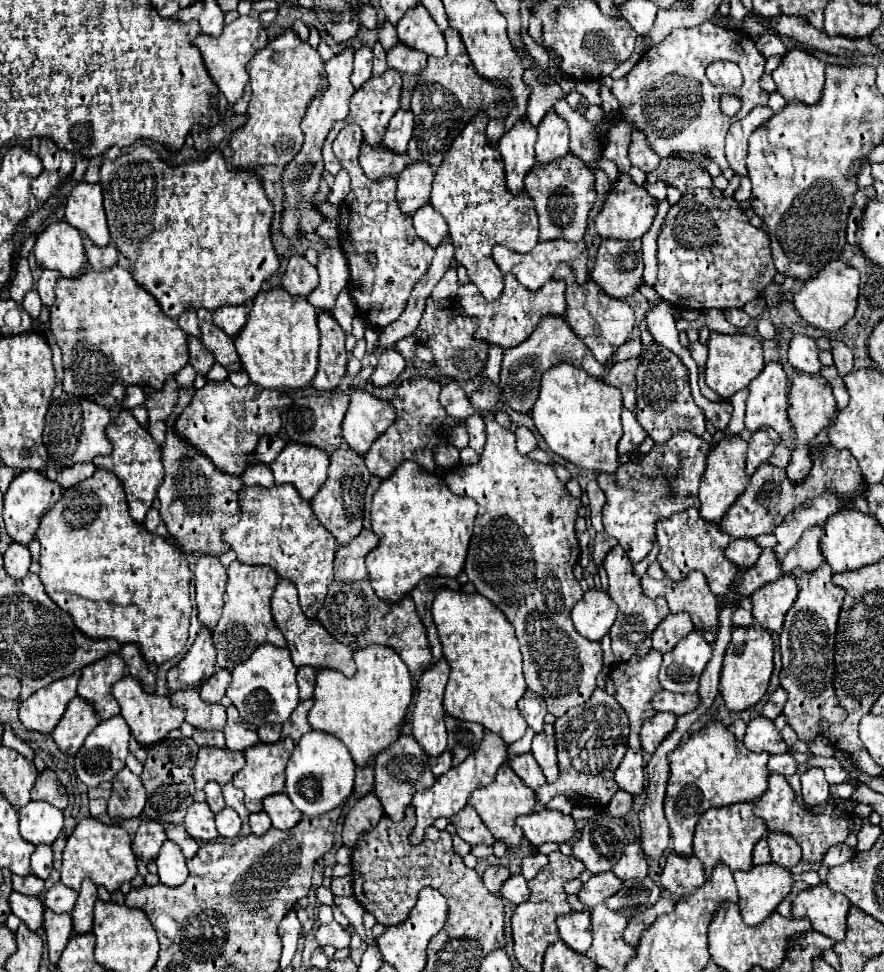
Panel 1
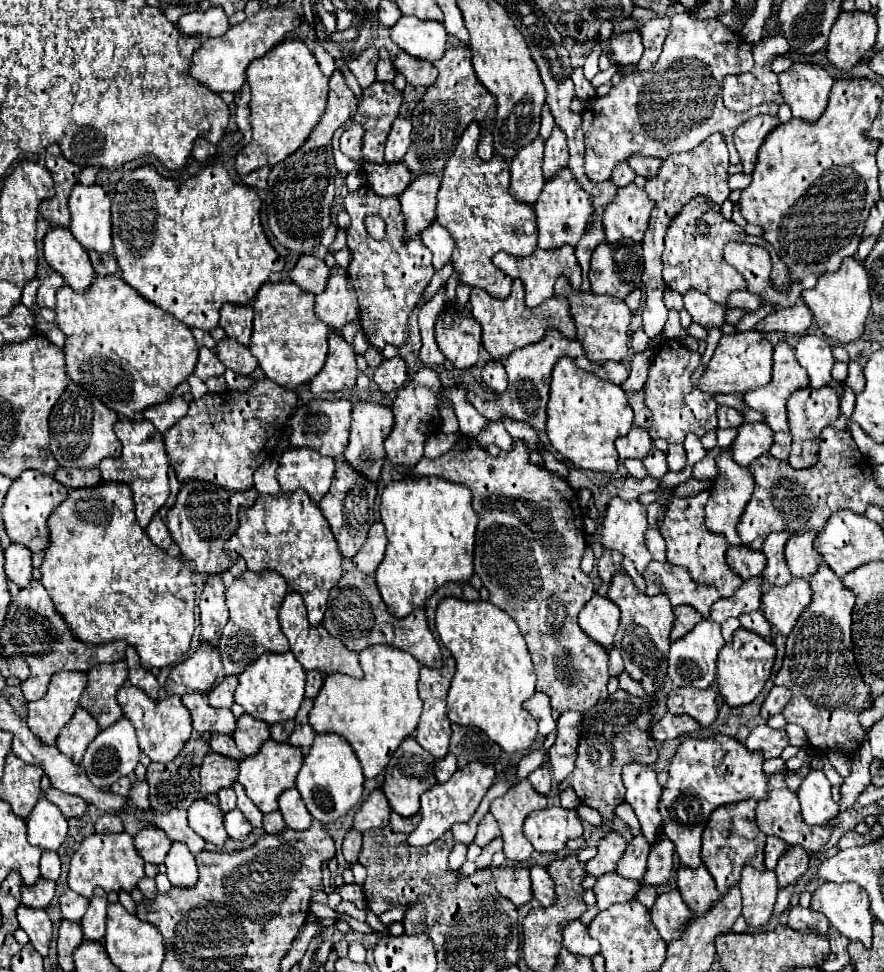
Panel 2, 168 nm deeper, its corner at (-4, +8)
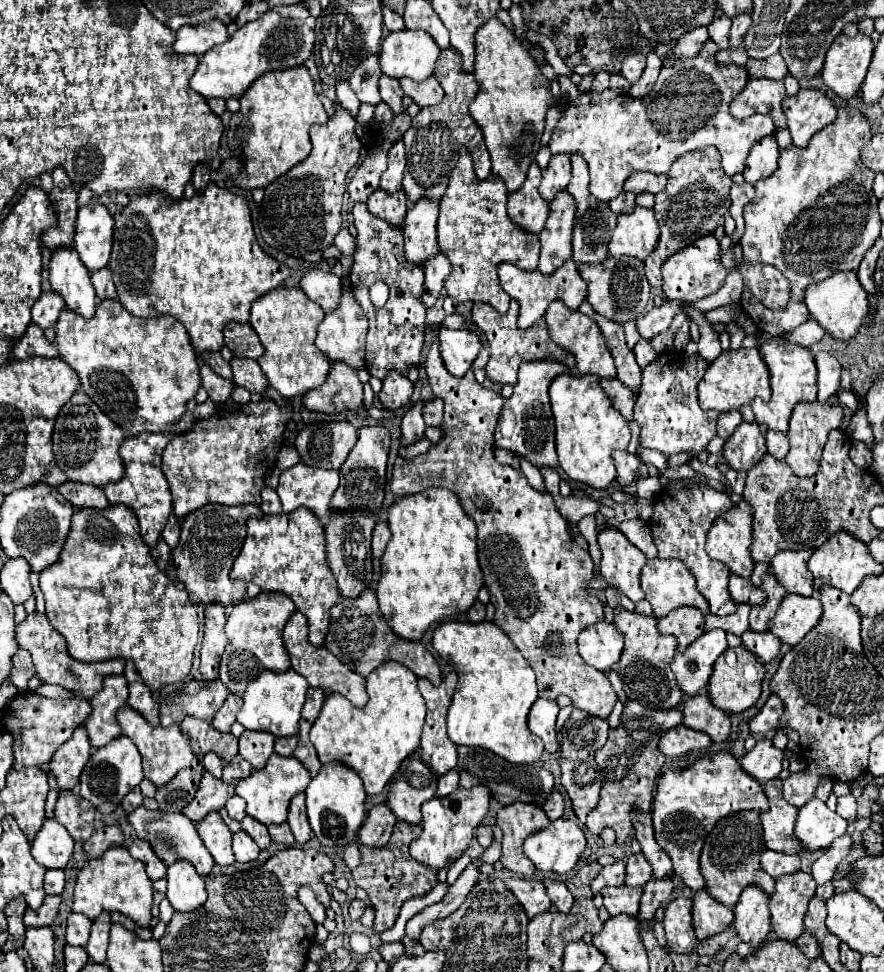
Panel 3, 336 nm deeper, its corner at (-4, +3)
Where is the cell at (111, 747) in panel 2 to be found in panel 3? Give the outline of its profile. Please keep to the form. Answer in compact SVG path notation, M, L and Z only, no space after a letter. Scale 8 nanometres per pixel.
M120 736L114 738L114 742L108 742L106 746L98 748L92 756L90 762L84 766L82 776L80 776L80 796L90 800L100 812L110 814L116 804L120 804L120 800L142 782L144 774L142 774L142 760L140 754L134 746L134 742L128 736Z

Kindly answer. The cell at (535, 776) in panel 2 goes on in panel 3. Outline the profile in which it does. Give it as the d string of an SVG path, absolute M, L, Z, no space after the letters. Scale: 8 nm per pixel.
M552 790L542 808L544 808L544 812L548 814L550 820L556 820L556 818L560 818L562 812L564 812L564 798L560 796L558 790Z

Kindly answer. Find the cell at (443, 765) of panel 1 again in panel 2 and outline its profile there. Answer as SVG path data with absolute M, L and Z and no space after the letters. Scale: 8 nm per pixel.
M448 753L442 761L436 761L436 779L438 783L446 783L456 771L456 757Z

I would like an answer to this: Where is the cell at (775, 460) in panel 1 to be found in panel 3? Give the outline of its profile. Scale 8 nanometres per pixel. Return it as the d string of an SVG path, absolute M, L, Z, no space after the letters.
M774 430L766 432L766 446L768 446L768 454L774 456L776 460L784 460L790 450L788 436L784 432L774 432Z

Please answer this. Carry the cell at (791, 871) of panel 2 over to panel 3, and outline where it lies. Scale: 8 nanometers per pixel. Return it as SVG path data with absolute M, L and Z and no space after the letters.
M802 870L776 880L776 890L770 896L770 912L772 930L778 938L794 942L802 934L802 920L814 890L814 878Z

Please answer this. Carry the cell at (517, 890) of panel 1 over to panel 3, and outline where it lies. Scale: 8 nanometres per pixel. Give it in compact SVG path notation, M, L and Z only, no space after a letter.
M544 880L544 888L546 888L546 894L552 900L552 906L556 906L556 910L568 912L572 908L574 898L572 898L572 894L566 888L564 882L560 882L560 880Z

